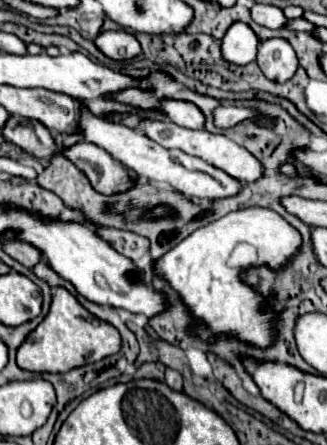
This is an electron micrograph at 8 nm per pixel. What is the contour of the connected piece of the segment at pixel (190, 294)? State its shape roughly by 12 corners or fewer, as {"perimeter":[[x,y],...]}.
{"perimeter":[[266,208],[230,212],[184,238],[156,274],[204,336],[264,348],[272,320],[228,266],[248,242],[280,264],[300,234]]}

